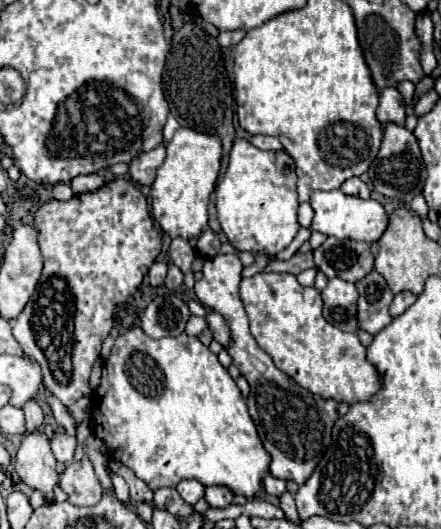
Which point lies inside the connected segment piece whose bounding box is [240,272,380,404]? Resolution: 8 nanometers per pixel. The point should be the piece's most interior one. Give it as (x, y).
(286, 320)

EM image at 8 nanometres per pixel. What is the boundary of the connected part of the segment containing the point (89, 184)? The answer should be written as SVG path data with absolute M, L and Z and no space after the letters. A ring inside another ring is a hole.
M86 174L86 176L76 176L70 184L70 188L74 190L74 194L82 194L82 192L94 192L104 184L104 178L98 174Z

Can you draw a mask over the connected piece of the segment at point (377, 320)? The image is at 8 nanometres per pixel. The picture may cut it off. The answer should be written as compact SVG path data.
M372 270L368 276L358 280L356 288L360 292L360 300L358 300L360 328L370 334L378 334L382 328L386 328L392 322L388 314L388 306L394 294L390 292L384 276L378 274L376 270Z

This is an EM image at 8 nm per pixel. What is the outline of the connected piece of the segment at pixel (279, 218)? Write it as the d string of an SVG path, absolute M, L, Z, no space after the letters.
M234 140L228 170L216 186L216 210L222 230L236 250L274 256L288 248L300 230L296 180L296 164L286 150L264 152L248 140Z

